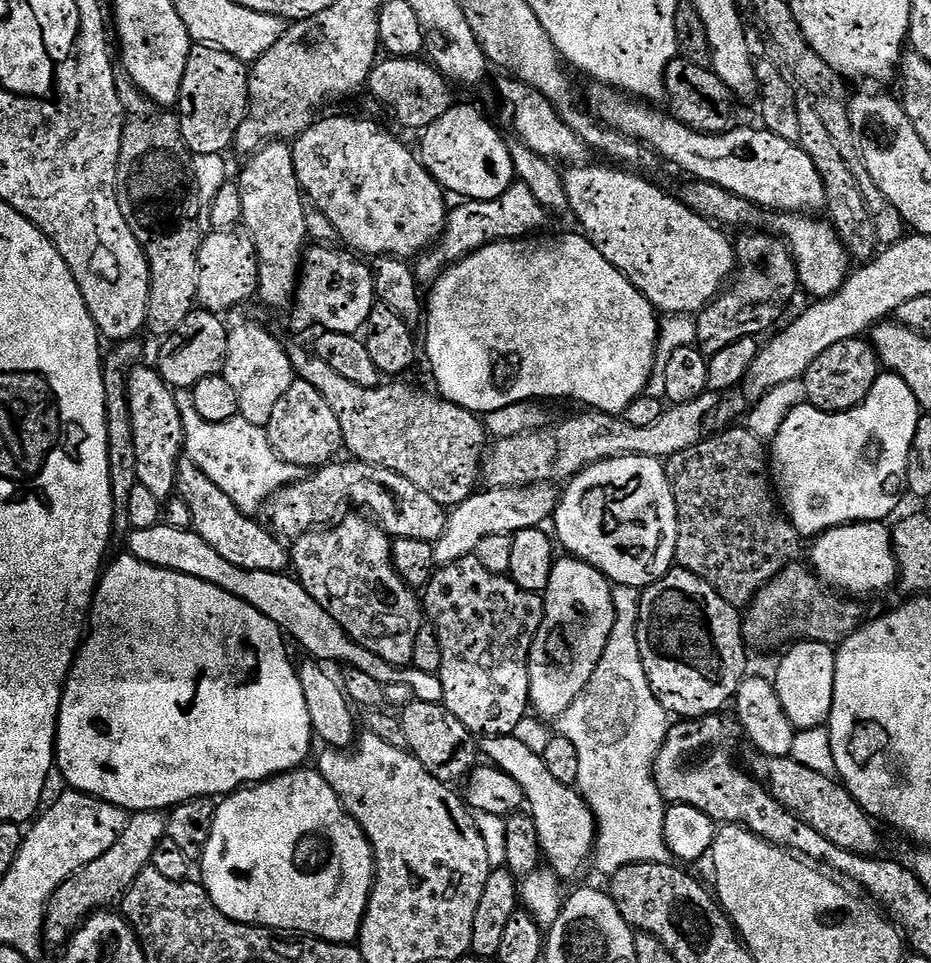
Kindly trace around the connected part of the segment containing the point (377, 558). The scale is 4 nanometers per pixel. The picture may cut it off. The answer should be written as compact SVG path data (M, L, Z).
M345 515L339 522L325 527L323 530L313 530L305 532L302 536L295 537L290 544L290 568L295 578L300 581L301 586L309 592L310 596L314 598L314 601L318 602L324 610L328 611L330 615L343 626L348 636L355 639L364 646L366 650L378 654L379 658L384 658L386 662L392 664L396 668L407 668L411 665L412 659L414 658L414 642L418 638L418 634L422 627L422 621L420 621L420 616L422 620L422 604L418 599L417 593L406 586L406 582L398 574L396 567L392 565L392 540L388 533L385 532L375 520L369 518L367 515L356 515L360 516L346 517L347 515Z

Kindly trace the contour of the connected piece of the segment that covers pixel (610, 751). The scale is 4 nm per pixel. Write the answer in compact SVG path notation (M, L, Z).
M613 587L612 601L616 617L606 650L594 674L590 674L590 682L586 682L582 694L578 694L578 698L574 698L574 702L570 702L567 710L558 717L559 735L570 738L570 742L574 742L574 747L578 749L575 787L596 819L594 865L604 878L612 877L615 872L631 864L670 864L674 860L664 837L666 801L652 777L656 755L670 727L670 713L658 702L642 666L642 650L638 650L640 594L641 589L638 588Z

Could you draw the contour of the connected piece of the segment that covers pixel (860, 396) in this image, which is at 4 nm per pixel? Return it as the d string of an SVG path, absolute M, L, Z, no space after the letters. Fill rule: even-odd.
M857 338L830 346L814 362L804 375L804 395L807 403L823 412L848 412L858 407L868 397L874 382L882 375L882 365L867 339Z

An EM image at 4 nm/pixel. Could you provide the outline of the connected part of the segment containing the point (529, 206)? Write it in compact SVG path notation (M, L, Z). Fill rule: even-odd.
M513 182L502 194L493 200L469 200L460 202L451 209L448 220L444 224L444 235L438 243L421 252L414 260L414 271L416 281L421 286L435 284L437 276L450 264L457 264L459 260L469 256L476 249L493 244L499 240L522 240L539 233L547 220L550 220L549 213L544 211L543 206L534 198L530 186L522 182Z

